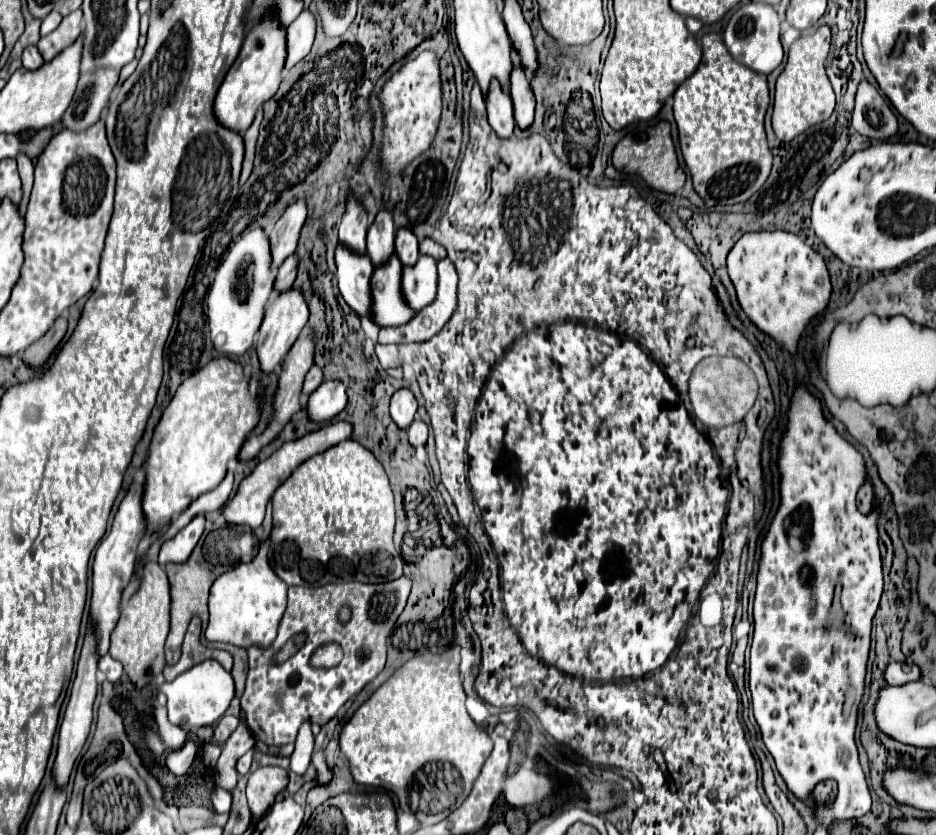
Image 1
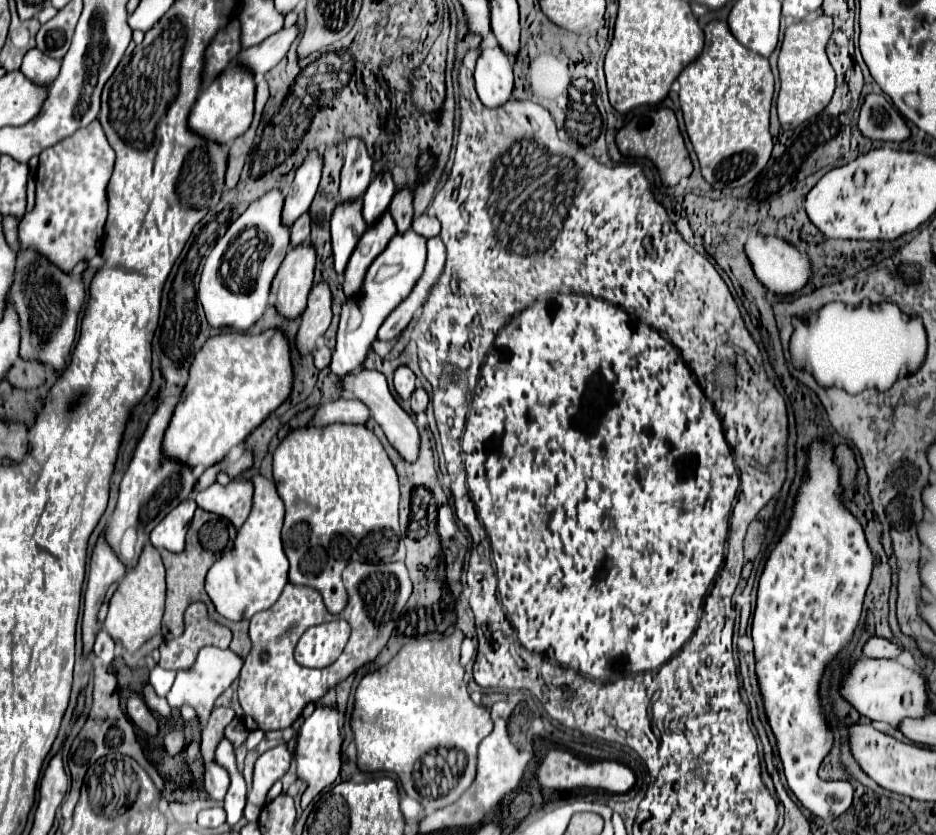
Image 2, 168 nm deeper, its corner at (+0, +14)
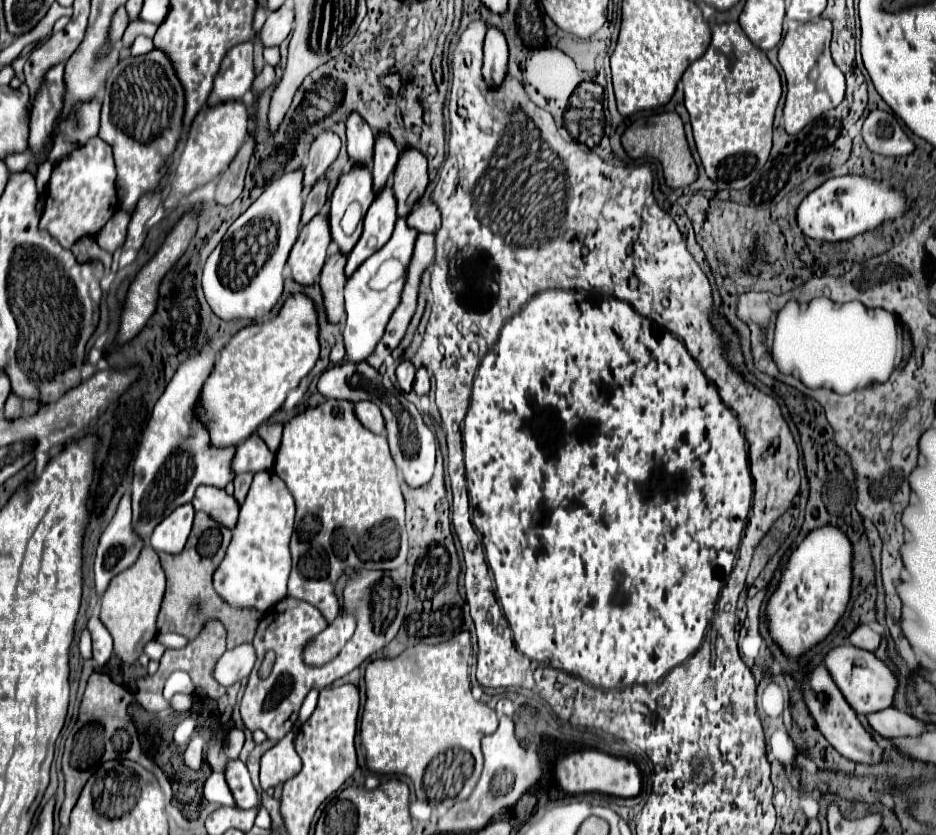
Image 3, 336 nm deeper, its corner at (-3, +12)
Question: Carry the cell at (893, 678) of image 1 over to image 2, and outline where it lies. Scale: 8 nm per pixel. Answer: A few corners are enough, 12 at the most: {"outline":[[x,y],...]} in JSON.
{"outline":[[873,636],[863,652],[869,658],[897,658],[901,644]]}

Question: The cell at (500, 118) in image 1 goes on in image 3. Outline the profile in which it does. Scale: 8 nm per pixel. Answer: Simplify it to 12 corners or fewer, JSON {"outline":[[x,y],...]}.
{"outline":[[490,26],[484,40],[484,78],[500,84],[508,72],[504,34]]}

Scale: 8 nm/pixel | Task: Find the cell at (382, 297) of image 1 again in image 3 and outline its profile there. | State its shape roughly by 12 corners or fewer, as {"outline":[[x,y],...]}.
{"outline":[[392,182],[376,194],[346,276],[386,240],[396,218]]}

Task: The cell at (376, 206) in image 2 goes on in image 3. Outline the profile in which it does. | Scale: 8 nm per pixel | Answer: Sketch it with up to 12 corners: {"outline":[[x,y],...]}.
{"outline":[[376,132],[372,174],[380,192],[400,150],[388,132]]}

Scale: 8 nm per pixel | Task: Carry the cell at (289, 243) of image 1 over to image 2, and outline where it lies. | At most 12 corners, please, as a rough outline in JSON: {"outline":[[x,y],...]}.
{"outline":[[313,152],[297,170],[285,196],[285,226],[309,210],[323,156]]}

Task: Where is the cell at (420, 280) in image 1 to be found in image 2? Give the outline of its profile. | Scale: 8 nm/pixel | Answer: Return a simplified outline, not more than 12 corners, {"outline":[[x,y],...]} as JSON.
{"outline":[[397,234],[341,310],[329,370],[363,364],[381,322],[421,278],[423,236]]}

